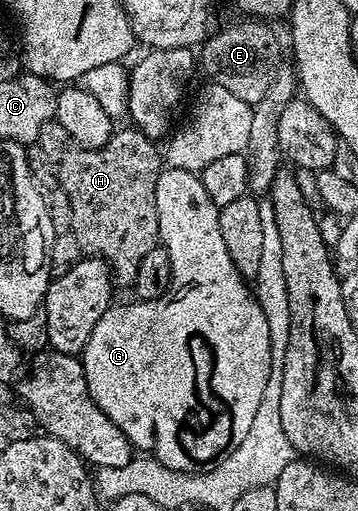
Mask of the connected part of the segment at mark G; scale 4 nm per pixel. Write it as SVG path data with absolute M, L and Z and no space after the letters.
M162 169L159 180L155 184L155 208L159 216L159 242L169 249L171 256L171 270L173 282L169 290L161 298L152 298L146 302L132 300L126 306L110 305L107 312L95 324L95 332L91 332L91 340L87 340L85 349L80 355L82 364L85 365L87 376L87 388L107 412L107 416L121 429L138 451L148 452L152 457L158 458L167 468L187 472L188 474L204 474L205 471L223 464L239 444L243 444L247 431L255 412L259 408L259 400L263 400L263 388L267 388L267 376L271 376L271 332L267 332L267 316L263 314L263 308L257 302L256 293L251 289L250 283L235 268L231 262L231 256L227 256L227 244L223 244L223 236L219 236L219 224L217 223L217 211L219 207L207 196L203 189L200 177L191 170Z

